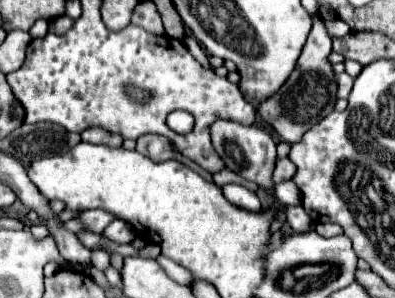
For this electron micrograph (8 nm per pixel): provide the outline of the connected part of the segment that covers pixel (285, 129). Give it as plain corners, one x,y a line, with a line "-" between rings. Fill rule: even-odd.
315,16
313,30
307,38
307,44
305,44
299,60
297,60
295,70
291,72
287,82
275,94
271,94
267,100
261,100
257,106
257,112
263,116
263,120
267,124
271,124
273,130
281,136
281,140
285,140
289,144
299,142
301,134
305,130
309,130
309,126
315,126
327,114
333,112
333,104
337,100
335,98
337,82
335,82
335,74
331,72
331,64
327,62
329,52
331,52
331,38
329,38
325,26
321,24
321,18

